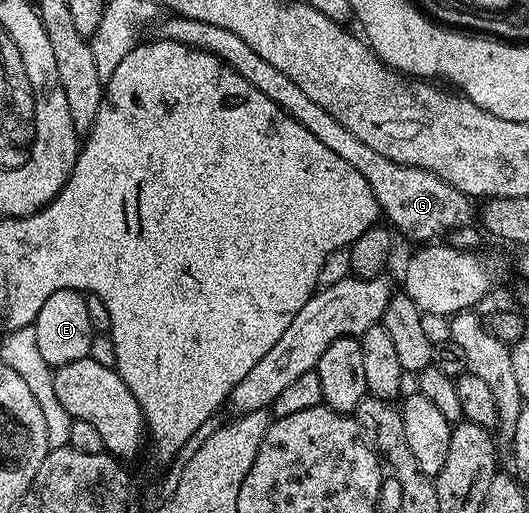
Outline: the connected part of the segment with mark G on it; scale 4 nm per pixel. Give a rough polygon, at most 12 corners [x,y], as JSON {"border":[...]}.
{"border":[[162,17],[160,37],[239,72],[367,180],[398,235],[429,244],[474,203],[367,148],[227,28]]}

